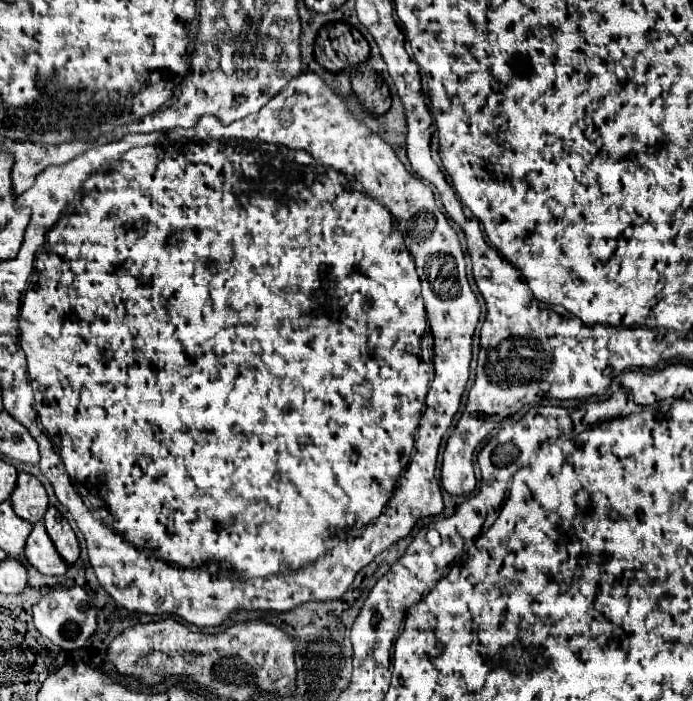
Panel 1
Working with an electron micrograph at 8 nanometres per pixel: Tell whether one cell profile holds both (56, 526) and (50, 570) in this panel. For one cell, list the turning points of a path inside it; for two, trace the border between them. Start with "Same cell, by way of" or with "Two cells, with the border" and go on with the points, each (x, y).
Two cells, with the border (43, 521), (47, 534), (51, 537), (57, 552), (70, 565)

